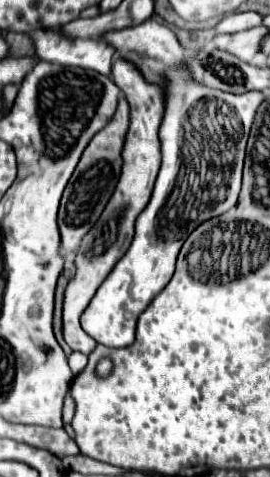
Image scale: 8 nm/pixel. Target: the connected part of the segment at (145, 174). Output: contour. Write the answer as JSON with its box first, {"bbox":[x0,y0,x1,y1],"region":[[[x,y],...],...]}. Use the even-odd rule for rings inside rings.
{"bbox":[63,57,165,355],"region":[[[117,57],[115,65],[113,65],[113,81],[125,93],[129,107],[131,107],[131,123],[129,123],[123,151],[121,151],[123,169],[121,169],[119,183],[117,183],[107,207],[103,209],[99,221],[91,227],[91,233],[87,233],[87,237],[83,237],[81,249],[75,257],[75,277],[65,287],[65,297],[63,297],[63,339],[73,351],[81,351],[85,355],[89,355],[97,343],[81,329],[79,317],[85,311],[85,307],[89,305],[89,301],[93,299],[99,285],[111,273],[115,263],[129,249],[131,239],[133,239],[135,221],[151,199],[153,185],[155,185],[155,179],[159,173],[159,165],[161,165],[159,125],[161,125],[163,113],[165,113],[163,89],[159,85],[149,83],[143,77],[143,73],[139,69],[135,69],[135,65],[131,61],[125,61],[121,57]]]}

